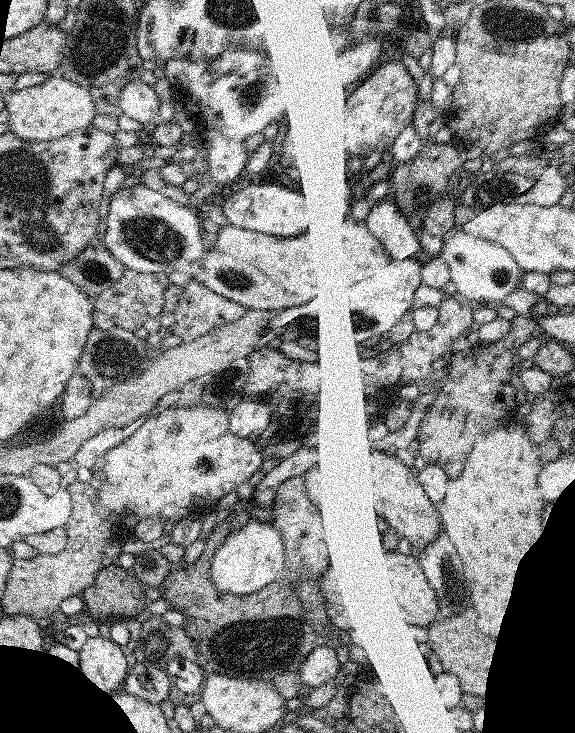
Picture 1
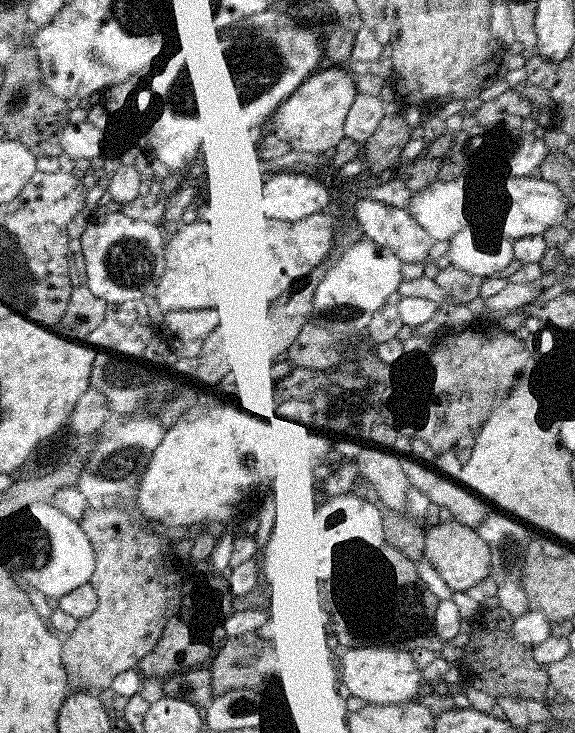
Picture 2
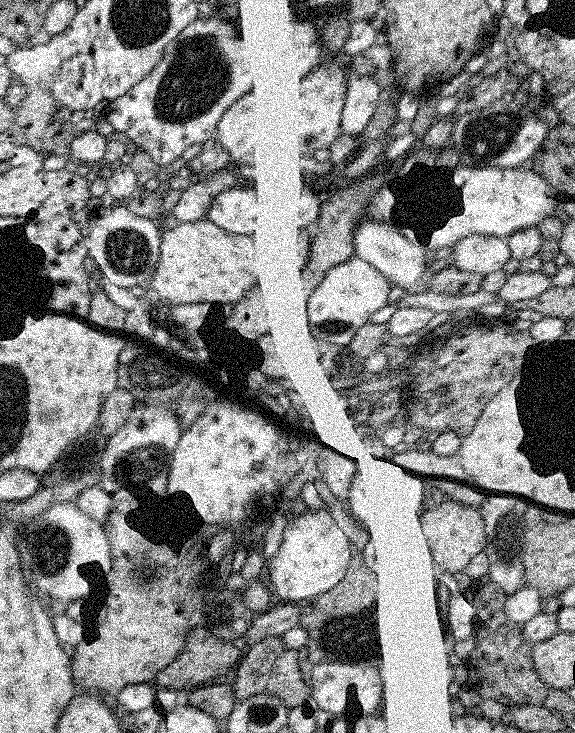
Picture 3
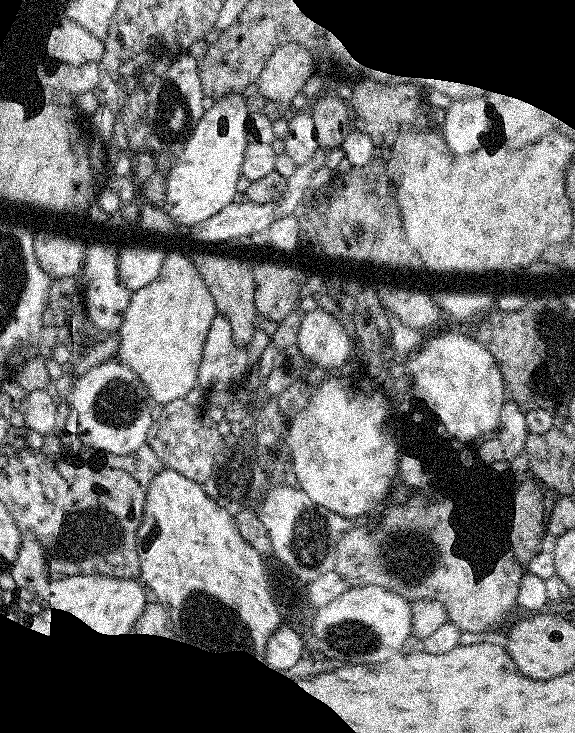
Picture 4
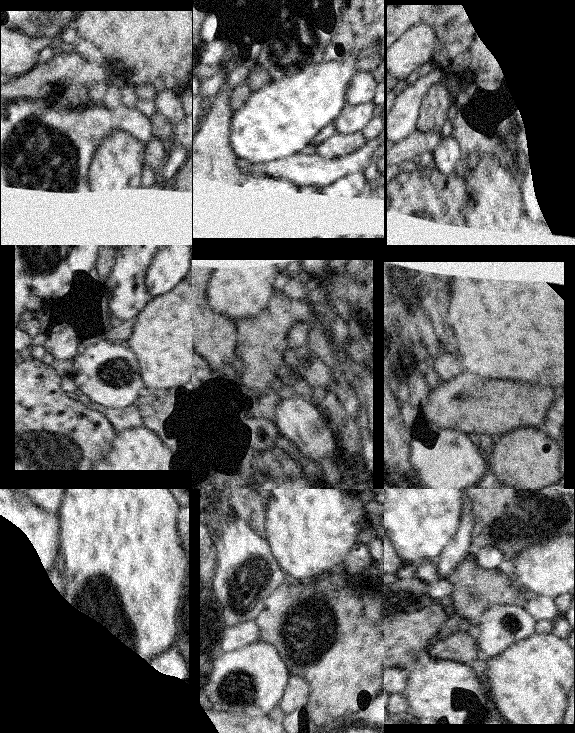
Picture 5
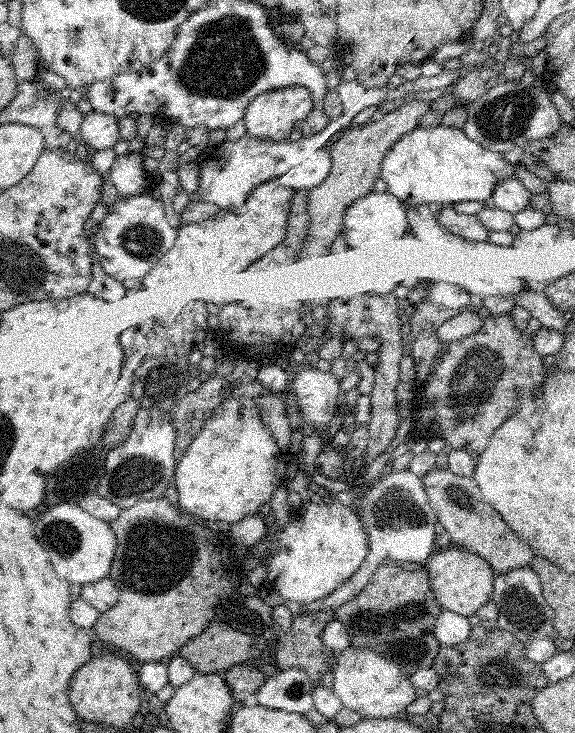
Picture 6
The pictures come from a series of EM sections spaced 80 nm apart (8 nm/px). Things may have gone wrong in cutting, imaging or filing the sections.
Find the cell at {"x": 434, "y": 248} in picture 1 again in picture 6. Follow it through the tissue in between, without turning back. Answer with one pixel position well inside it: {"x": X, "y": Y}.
{"x": 430, "y": 235}

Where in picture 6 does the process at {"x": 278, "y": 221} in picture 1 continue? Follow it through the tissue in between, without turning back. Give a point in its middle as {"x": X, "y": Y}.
{"x": 305, "y": 169}

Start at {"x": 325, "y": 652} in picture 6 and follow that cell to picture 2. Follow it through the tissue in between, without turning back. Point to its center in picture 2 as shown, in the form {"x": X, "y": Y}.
{"x": 243, "y": 661}

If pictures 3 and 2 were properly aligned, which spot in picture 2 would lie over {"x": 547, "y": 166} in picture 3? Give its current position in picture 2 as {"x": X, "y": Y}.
{"x": 554, "y": 178}

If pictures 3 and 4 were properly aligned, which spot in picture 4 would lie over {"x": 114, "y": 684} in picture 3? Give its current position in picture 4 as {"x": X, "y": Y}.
{"x": 515, "y": 606}

